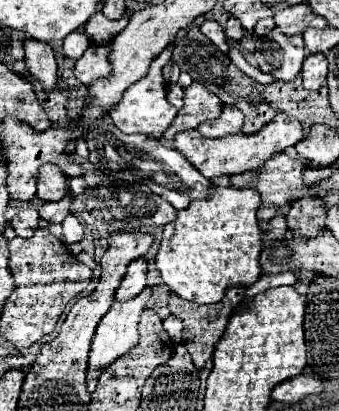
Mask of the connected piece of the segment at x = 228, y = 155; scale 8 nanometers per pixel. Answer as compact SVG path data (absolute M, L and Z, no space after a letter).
M276 114L272 122L268 122L264 128L260 128L254 134L230 134L224 138L204 138L198 130L186 130L174 138L174 148L182 152L206 178L216 178L222 174L244 174L260 170L266 160L270 160L274 154L284 152L288 146L296 146L304 138L302 124L286 114Z

